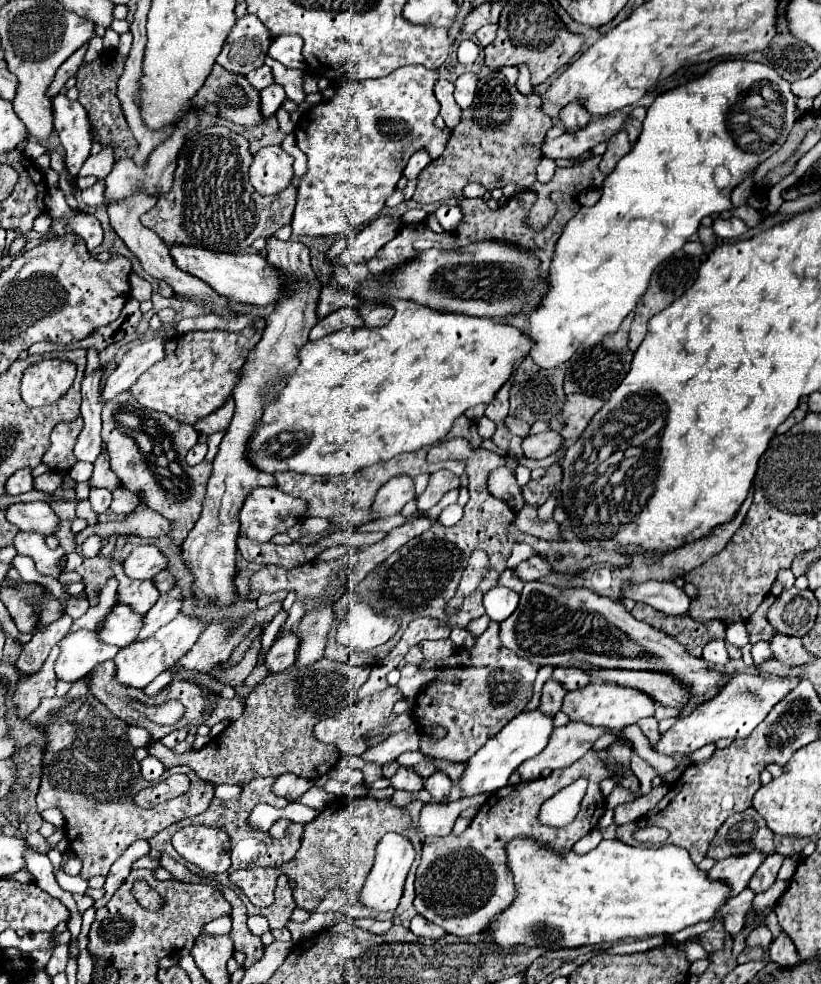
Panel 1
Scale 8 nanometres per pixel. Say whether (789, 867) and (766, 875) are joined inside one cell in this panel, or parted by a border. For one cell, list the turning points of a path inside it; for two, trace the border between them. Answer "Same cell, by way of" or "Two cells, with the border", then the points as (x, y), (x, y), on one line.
Two cells, with the border (777, 880), (778, 872), (785, 858)

